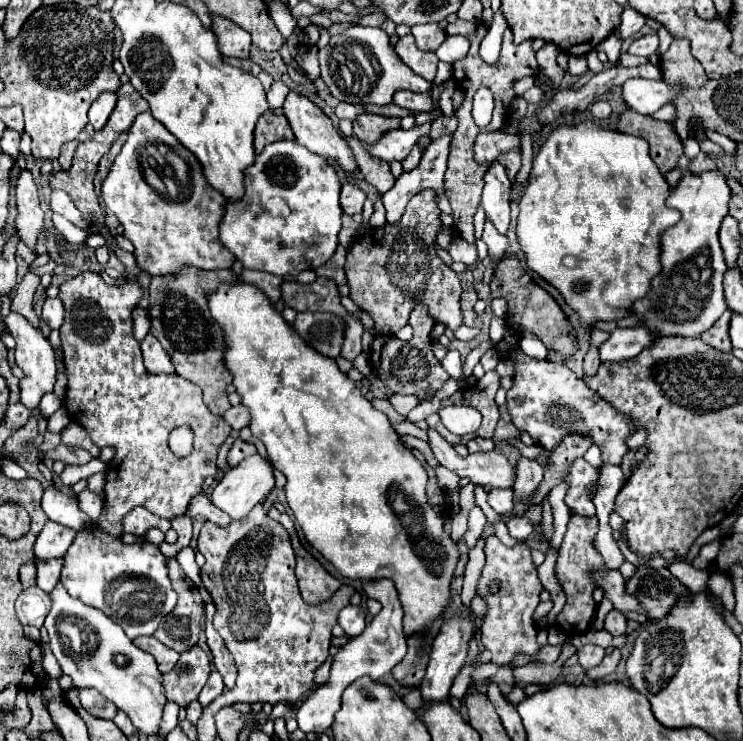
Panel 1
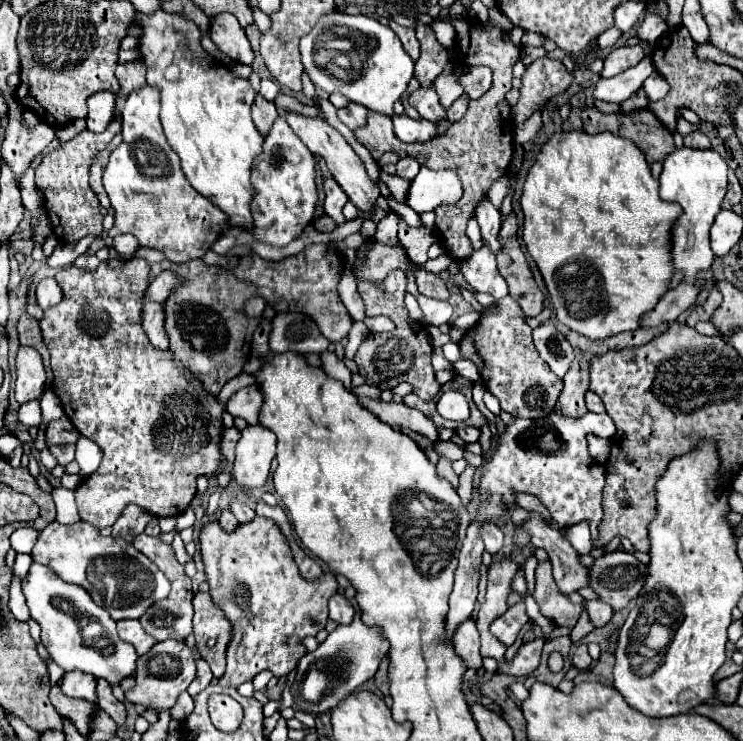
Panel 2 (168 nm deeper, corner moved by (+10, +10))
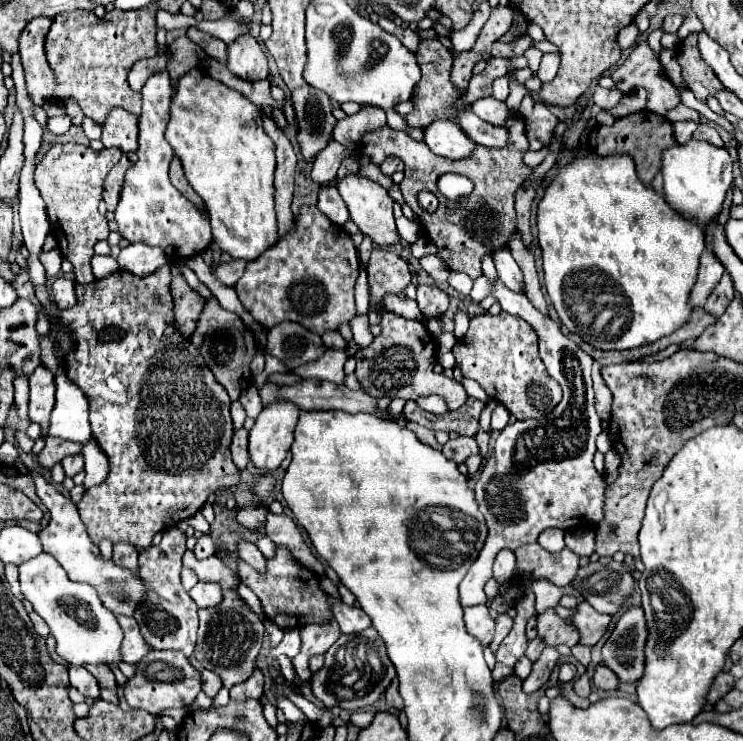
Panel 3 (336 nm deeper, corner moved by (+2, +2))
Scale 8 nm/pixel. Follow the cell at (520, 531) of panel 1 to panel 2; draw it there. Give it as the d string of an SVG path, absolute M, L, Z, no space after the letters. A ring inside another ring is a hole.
M489 523L489 525L485 525L481 535L483 535L483 541L485 541L485 549L491 555L497 555L499 549L503 547L503 531L495 523Z

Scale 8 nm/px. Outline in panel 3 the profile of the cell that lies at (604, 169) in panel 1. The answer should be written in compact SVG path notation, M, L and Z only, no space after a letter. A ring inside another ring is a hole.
M589 151L561 167L537 205L537 229L547 295L563 325L595 349L613 351L655 343L689 319L687 299L697 279L705 233L697 223L669 209L653 187L643 185L633 159L625 153L595 157Z

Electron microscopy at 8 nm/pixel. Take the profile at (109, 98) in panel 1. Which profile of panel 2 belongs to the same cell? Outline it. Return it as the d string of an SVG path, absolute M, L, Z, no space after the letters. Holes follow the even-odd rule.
M95 93L89 97L89 115L87 115L87 129L93 133L101 133L109 127L109 123L115 119L117 109L115 109L115 99L113 93Z

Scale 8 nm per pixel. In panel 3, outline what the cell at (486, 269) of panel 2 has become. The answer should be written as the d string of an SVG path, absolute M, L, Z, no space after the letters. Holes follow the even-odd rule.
M485 275L477 277L471 299L479 303L489 295L498 300L502 311L531 321L539 335L541 359L547 373L563 387L563 399L545 421L527 419L507 425L497 437L491 457L485 459L481 477L475 485L475 495L479 509L485 515L489 535L479 557L459 585L459 601L463 607L487 603L483 587L491 579L493 559L501 549L517 549L525 543L535 543L539 533L547 527L571 529L575 525L599 525L603 521L605 489L609 487L605 477L593 467L593 455L597 451L595 439L603 431L593 405L593 357L563 335L557 323L543 317L523 293L510 291L499 278L489 281Z

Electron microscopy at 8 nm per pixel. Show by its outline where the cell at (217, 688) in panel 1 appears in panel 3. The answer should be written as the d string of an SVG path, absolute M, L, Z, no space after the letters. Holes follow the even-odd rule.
M205 669L201 681L203 681L203 691L205 691L205 695L213 699L213 697L217 695L217 691L221 689L221 679L219 679L213 671L207 671L207 669Z

